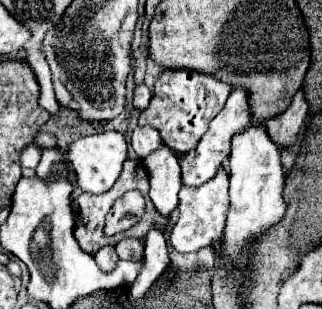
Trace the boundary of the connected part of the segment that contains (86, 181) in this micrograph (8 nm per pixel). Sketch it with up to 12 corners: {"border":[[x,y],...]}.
{"border":[[119,132],[75,140],[67,160],[77,186],[105,194],[119,178],[127,142]]}

